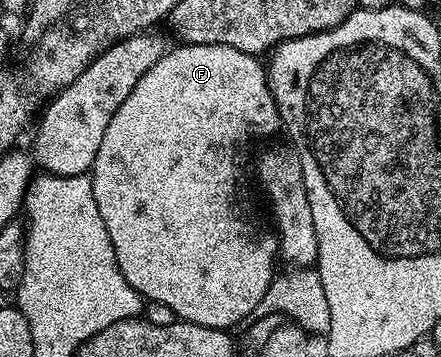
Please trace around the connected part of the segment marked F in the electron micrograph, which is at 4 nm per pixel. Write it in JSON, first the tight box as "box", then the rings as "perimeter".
{"box":[90,43,282,331],"perimeter":[[[180,43],[175,47],[177,49],[169,48],[162,59],[158,59],[158,63],[154,63],[154,67],[150,67],[150,71],[146,71],[146,75],[142,75],[142,79],[132,85],[130,95],[126,95],[122,107],[114,111],[114,119],[110,119],[106,135],[102,135],[98,155],[90,170],[94,203],[98,203],[98,215],[102,215],[102,223],[106,223],[106,235],[110,235],[110,243],[114,243],[114,255],[126,283],[130,283],[130,287],[134,287],[134,291],[138,291],[145,302],[153,301],[170,307],[179,320],[228,331],[258,306],[278,273],[278,238],[271,228],[263,229],[252,221],[244,221],[243,215],[236,213],[236,184],[240,181],[240,172],[244,169],[244,160],[248,157],[252,141],[270,136],[276,128],[281,128],[282,122],[272,89],[268,86],[268,74],[259,56],[225,45]]]}

